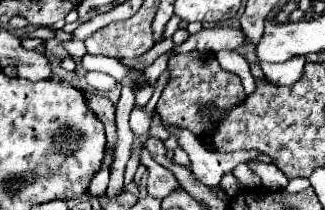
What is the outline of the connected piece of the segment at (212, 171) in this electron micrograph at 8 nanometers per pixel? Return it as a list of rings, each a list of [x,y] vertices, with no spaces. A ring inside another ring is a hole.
[[[167,126],[167,130],[179,138],[179,146],[189,154],[191,172],[205,186],[211,186],[211,188],[219,188],[221,176],[231,172],[239,162],[247,162],[247,160],[259,156],[259,152],[251,152],[251,150],[241,150],[241,152],[231,152],[231,154],[211,152],[189,130],[183,130],[177,126]]]

